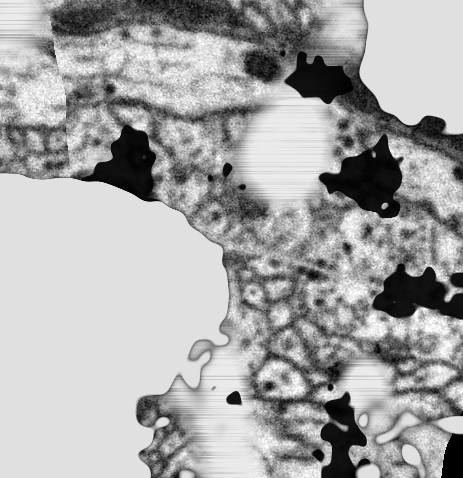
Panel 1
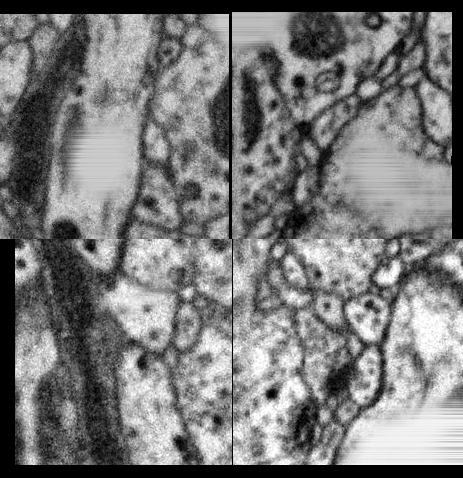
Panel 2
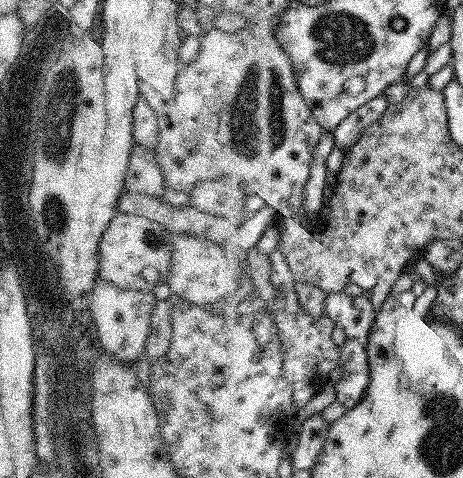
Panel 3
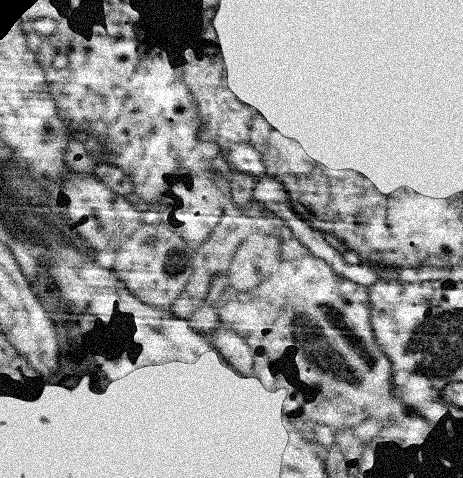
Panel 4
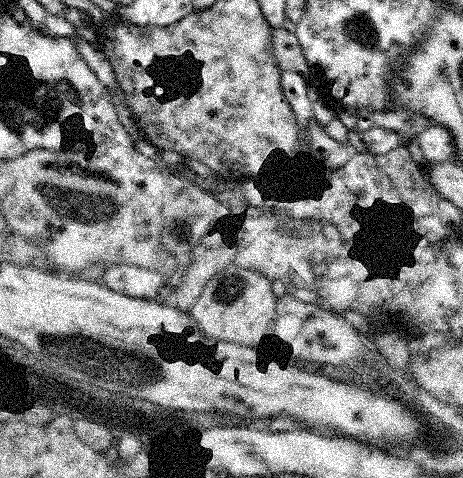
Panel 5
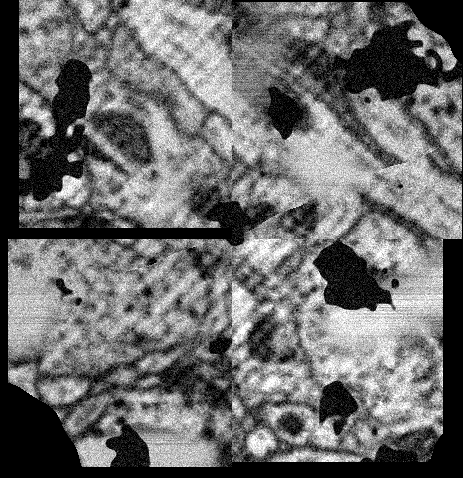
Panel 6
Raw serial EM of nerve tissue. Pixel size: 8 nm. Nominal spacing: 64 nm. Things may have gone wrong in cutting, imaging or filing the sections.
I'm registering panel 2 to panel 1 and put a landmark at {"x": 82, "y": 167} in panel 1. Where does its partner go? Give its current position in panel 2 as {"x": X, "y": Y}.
{"x": 214, "y": 96}

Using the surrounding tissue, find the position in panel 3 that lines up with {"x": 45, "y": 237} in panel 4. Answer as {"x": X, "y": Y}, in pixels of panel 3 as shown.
{"x": 72, "y": 344}

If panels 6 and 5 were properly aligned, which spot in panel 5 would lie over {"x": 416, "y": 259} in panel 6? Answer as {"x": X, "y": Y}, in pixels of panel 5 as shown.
{"x": 365, "y": 354}

